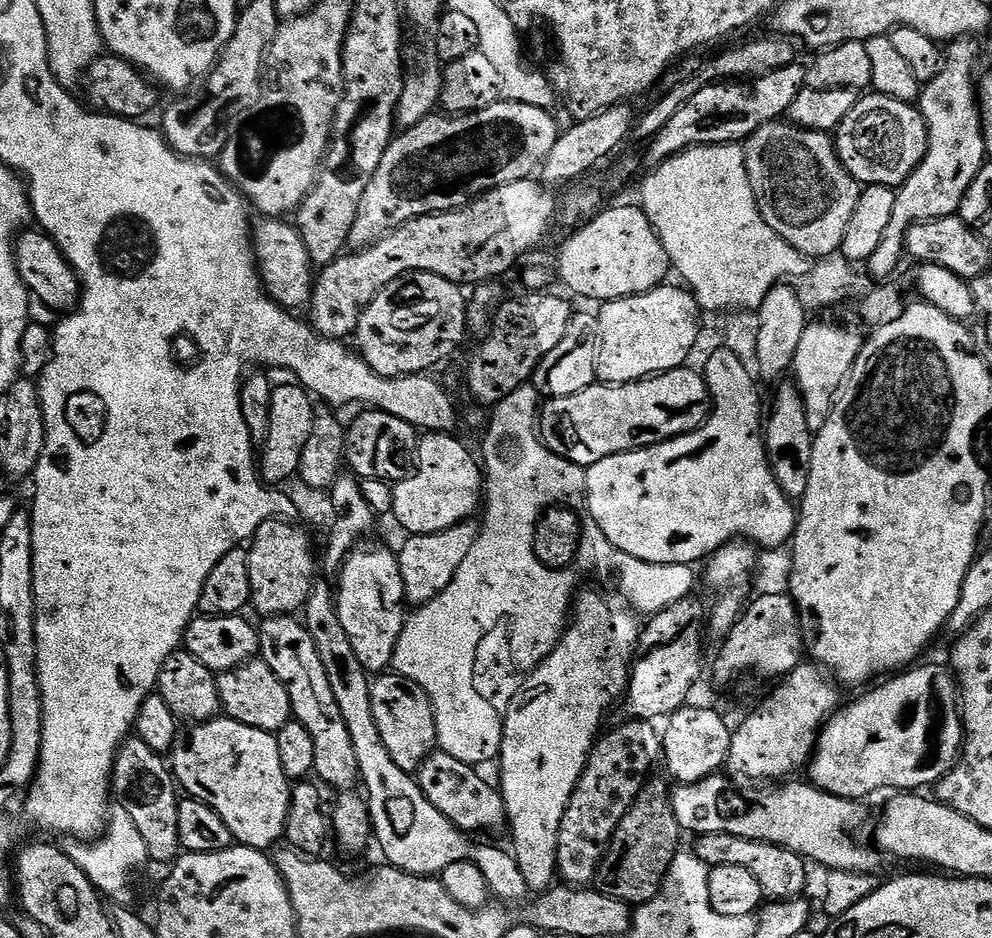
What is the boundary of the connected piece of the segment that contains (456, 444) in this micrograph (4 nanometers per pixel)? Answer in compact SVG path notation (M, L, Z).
M433 432L419 441L411 476L392 489L391 515L413 536L434 534L460 524L482 504L482 468L472 452L455 435Z

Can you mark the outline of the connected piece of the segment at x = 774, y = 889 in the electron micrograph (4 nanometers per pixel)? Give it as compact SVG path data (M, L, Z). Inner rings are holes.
M706 834L699 837L695 843L694 853L710 868L725 864L726 866L742 866L745 870L750 870L750 874L758 878L765 897L769 901L795 900L805 895L804 887L808 884L809 865L804 857L782 846L764 844L761 840L750 838L734 838L734 834Z

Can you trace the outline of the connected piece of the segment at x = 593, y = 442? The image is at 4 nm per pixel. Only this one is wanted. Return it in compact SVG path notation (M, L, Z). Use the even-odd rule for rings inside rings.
M685 366L629 384L597 382L578 394L545 399L538 413L538 436L554 454L586 470L594 462L602 462L604 456L649 448L698 430L711 411L703 375ZM576 448L584 452L576 452Z

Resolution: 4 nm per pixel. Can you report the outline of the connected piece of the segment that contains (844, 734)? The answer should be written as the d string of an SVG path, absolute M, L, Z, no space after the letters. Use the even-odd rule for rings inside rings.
M923 664L885 679L881 688L866 693L857 704L841 707L828 717L815 739L814 755L810 760L811 783L824 792L858 801L883 788L924 790L927 784L939 784L964 751L964 722L956 677L945 665L943 668L940 664Z

